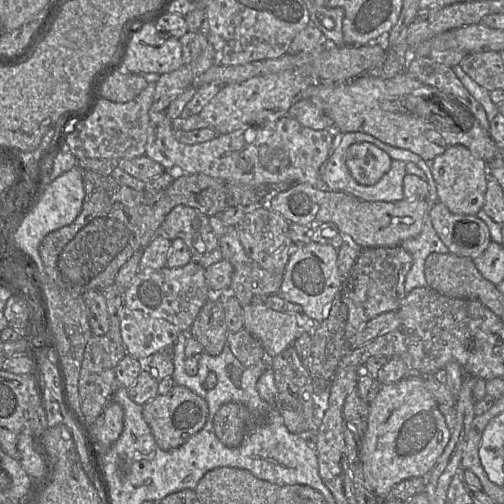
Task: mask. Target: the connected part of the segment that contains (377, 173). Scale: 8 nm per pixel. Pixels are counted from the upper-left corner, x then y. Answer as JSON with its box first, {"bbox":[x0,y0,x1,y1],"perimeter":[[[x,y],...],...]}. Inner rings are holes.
{"bbox":[345,142,392,185],"perimeter":[[[357,142],[346,151],[345,162],[353,178],[362,185],[376,184],[390,169],[392,158],[369,142]]]}

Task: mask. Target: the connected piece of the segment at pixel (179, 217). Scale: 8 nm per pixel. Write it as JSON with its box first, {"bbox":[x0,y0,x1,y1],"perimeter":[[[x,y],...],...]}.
{"bbox":[157,205,219,259],"perimeter":[[[177,205],[169,212],[157,234],[171,241],[182,239],[193,259],[219,248],[219,239],[210,226],[209,217],[198,209],[185,205]]]}

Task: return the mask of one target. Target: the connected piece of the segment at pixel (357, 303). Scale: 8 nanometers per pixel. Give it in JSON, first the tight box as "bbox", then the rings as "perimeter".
{"bbox":[340,245,413,349],"perimeter":[[[396,245],[396,246],[392,246],[392,247],[368,247],[368,248],[362,248],[360,250],[359,255],[350,271],[348,278],[345,280],[344,283],[342,283],[341,290],[340,290],[340,298],[348,307],[348,318],[347,318],[347,323],[346,323],[346,327],[345,327],[345,337],[346,337],[346,340],[348,343],[348,349],[350,349],[349,340],[353,336],[356,335],[356,333],[366,324],[366,322],[368,322],[372,318],[374,318],[382,313],[399,310],[399,308],[406,296],[406,292],[404,289],[404,282],[406,279],[406,275],[412,266],[412,263],[413,263],[412,255],[408,251],[406,251],[401,245]]]}

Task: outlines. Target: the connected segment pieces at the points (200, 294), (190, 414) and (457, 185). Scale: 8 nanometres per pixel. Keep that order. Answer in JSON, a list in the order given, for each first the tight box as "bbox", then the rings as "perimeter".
[{"bbox":[124,260,227,332],"perimeter":[[[192,260],[187,265],[179,268],[160,269],[145,268],[139,270],[130,285],[124,290],[124,305],[132,310],[141,310],[152,317],[165,319],[174,324],[180,332],[188,332],[205,302],[212,295],[225,295],[227,293],[212,293],[205,279],[205,268]]]},{"bbox":[142,385,208,450],"perimeter":[[[174,385],[164,394],[146,402],[142,406],[142,416],[151,429],[157,446],[162,450],[179,447],[193,434],[203,428],[207,421],[208,405],[206,401],[184,386]]]},{"bbox":[430,145,490,215],"perimeter":[[[454,145],[435,157],[430,163],[436,183],[438,201],[443,203],[452,213],[477,215],[483,208],[487,182],[490,177],[487,163],[474,156],[465,146]]]}]

